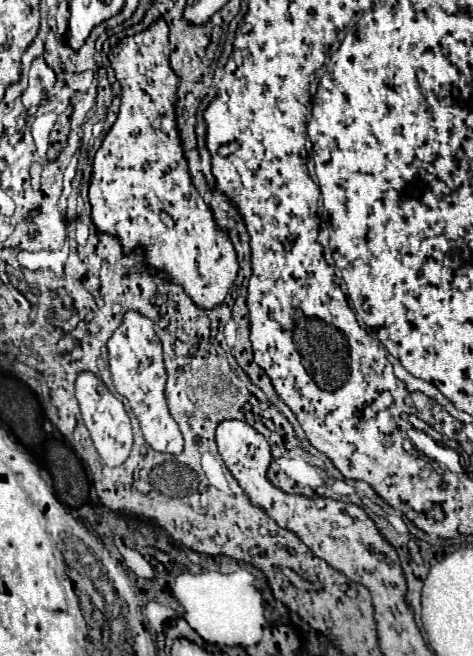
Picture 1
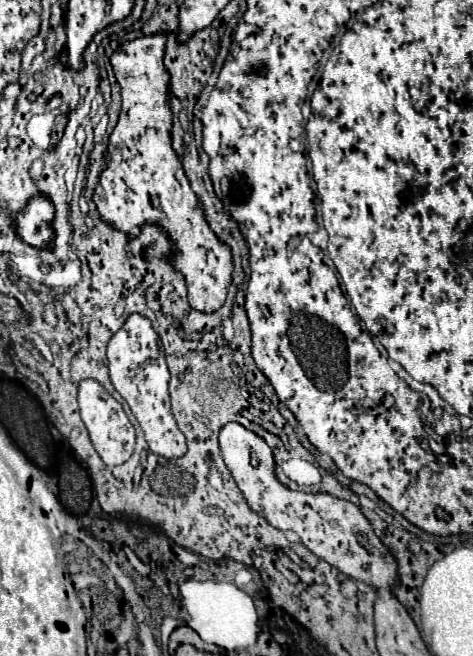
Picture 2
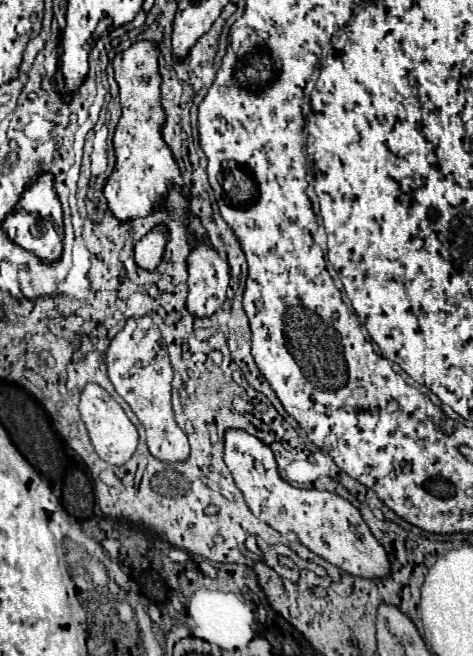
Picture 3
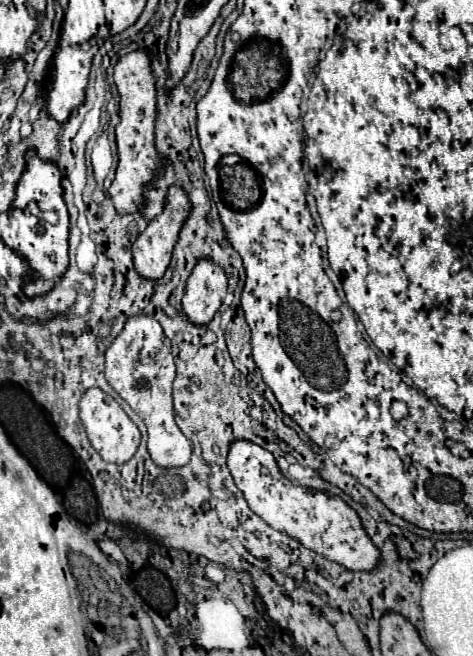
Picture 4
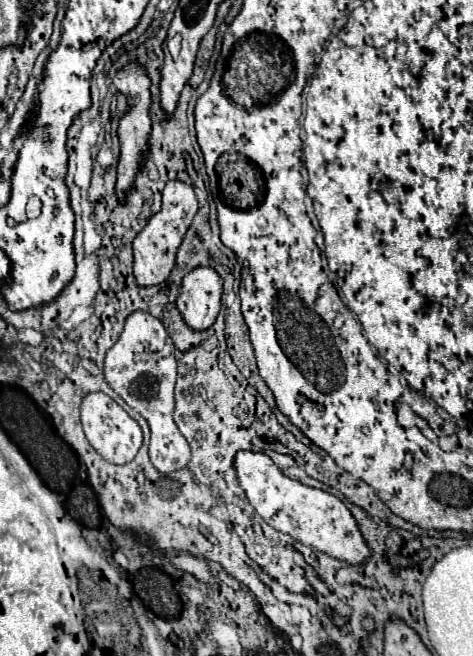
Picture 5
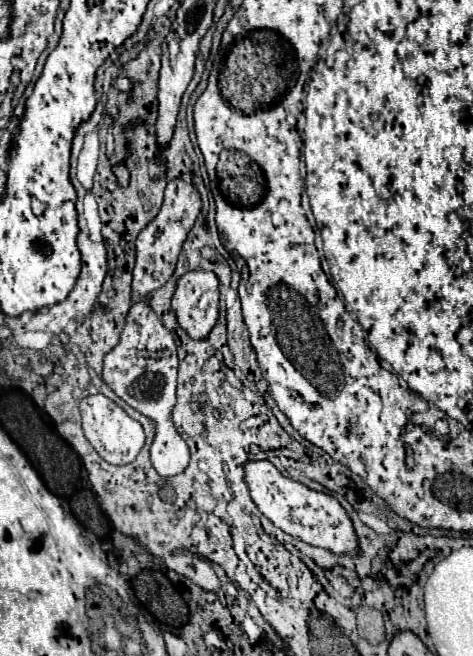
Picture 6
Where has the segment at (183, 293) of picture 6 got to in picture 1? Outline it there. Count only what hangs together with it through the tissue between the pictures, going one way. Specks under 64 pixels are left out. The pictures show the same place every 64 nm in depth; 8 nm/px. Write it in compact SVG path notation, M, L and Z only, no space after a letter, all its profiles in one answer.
M158 20L148 30L136 36L122 38L108 54L116 78L122 84L122 104L118 120L106 134L94 158L94 172L88 194L92 204L92 220L98 232L118 236L126 254L132 252L136 246L142 246L152 270L164 270L172 282L180 284L186 290L186 294L198 308L212 310L224 302L228 290L232 288L238 272L238 262L228 234L224 234L216 226L210 208L190 180L174 114L178 78L168 64L168 54L168 26L164 20Z

